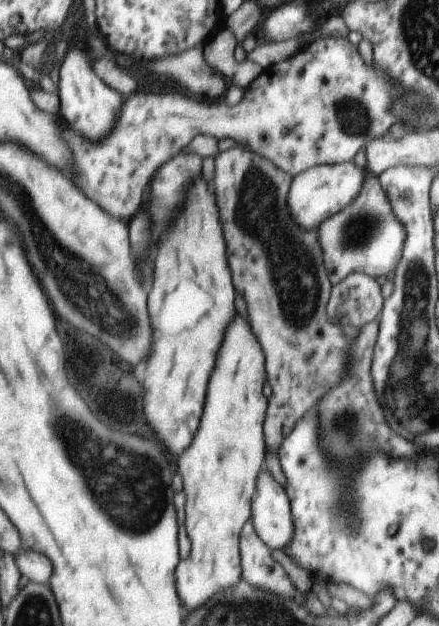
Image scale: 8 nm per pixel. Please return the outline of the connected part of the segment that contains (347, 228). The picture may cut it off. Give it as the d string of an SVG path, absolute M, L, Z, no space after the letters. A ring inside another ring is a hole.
M370 173L368 182L361 190L361 199L357 199L349 211L332 215L329 223L321 223L317 239L324 252L324 265L329 271L329 279L338 284L353 272L363 272L376 279L392 276L403 257L407 229L397 219L380 178Z

